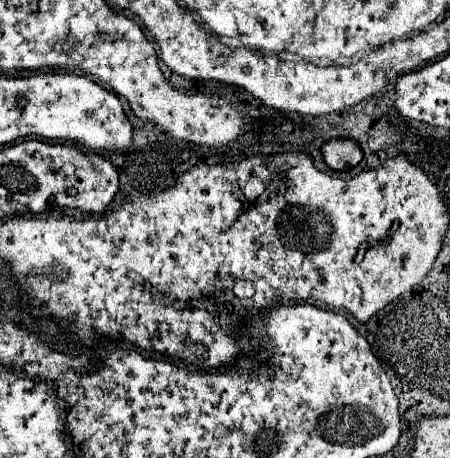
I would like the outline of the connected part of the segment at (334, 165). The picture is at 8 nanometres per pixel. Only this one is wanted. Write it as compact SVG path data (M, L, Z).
M331 139L321 147L323 159L325 163L333 169L333 171L345 171L355 167L363 153L359 149L359 145L353 139Z

